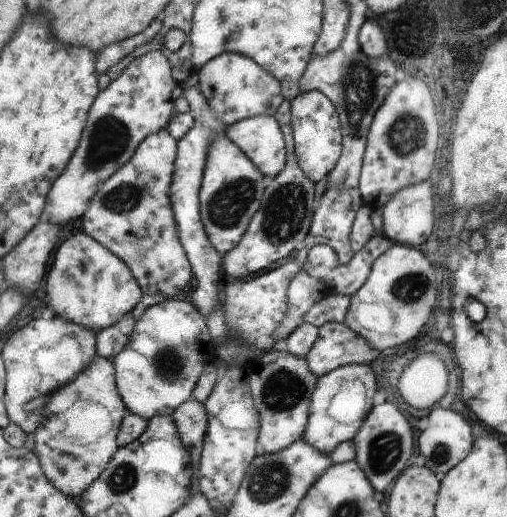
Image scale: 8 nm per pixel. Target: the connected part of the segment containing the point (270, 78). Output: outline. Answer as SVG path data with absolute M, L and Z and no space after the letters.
M221 53L204 64L197 73L198 87L208 99L212 113L227 126L251 117L273 117L284 99L280 82L260 63L239 53Z

